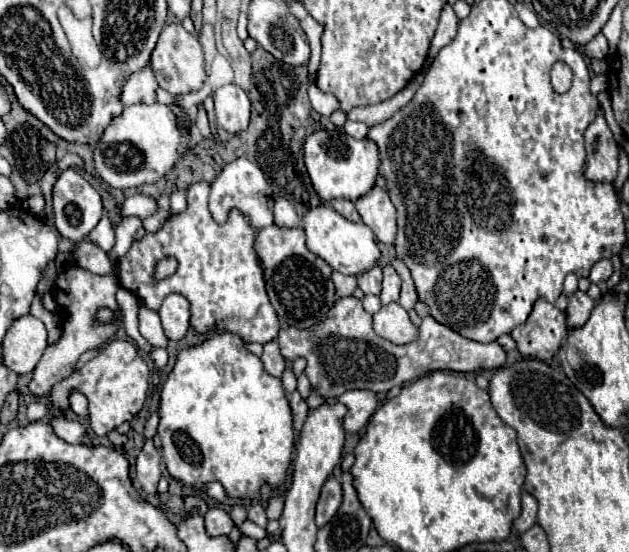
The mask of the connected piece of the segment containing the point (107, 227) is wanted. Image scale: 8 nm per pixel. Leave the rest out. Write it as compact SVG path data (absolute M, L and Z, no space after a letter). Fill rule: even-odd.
M102 216L98 226L88 234L88 240L94 242L96 246L100 246L104 252L110 252L114 248L116 236L114 236L114 226L108 216Z

